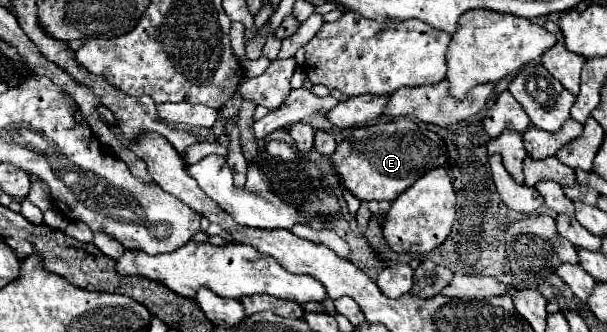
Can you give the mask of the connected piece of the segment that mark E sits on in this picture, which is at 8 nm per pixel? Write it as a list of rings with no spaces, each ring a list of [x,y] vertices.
[[[394,119],[390,123],[376,123],[356,127],[332,153],[332,167],[340,183],[360,201],[394,201],[416,179],[430,169],[446,163],[446,151],[438,135],[430,133],[426,125],[410,119]]]

